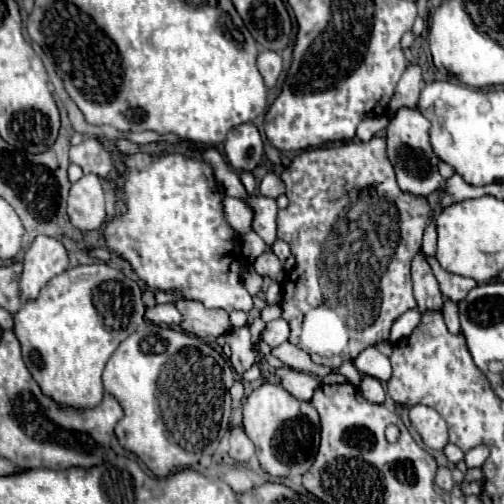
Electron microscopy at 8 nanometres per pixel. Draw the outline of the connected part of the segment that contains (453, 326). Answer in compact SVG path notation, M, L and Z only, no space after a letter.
M445 299L445 303L443 303L443 317L445 317L445 323L447 323L447 327L449 327L449 331L451 333L459 333L459 307L457 307L457 303L455 301L449 301L449 299Z

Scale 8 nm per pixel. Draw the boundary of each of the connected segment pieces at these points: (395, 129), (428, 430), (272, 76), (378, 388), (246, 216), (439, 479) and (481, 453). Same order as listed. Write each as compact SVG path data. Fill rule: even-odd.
M399 109L387 125L387 157L395 169L397 183L403 191L413 195L431 195L433 191L439 191L443 187L443 177L439 175L439 157L433 153L433 147L429 143L429 127L431 123L427 117L419 113L419 109Z
M415 405L409 409L409 419L429 449L443 449L447 445L447 425L433 407Z
M261 51L259 57L257 57L257 69L261 73L261 77L265 79L265 85L267 87L273 87L279 73L281 73L281 67L283 67L283 61L281 61L281 55L275 53L275 51Z
M365 377L361 389L363 389L363 397L367 401L371 401L371 403L383 403L385 401L385 389L383 389L381 381L377 381L373 377Z
M223 197L223 209L225 209L225 217L229 221L229 225L245 235L249 233L253 227L253 209L247 201L237 199L237 197Z
M439 467L437 475L435 475L435 483L443 489L443 491L451 491L455 487L453 479L451 479L451 469L449 467Z
M479 445L479 447L475 447L475 449L465 453L465 463L467 463L467 467L481 467L483 461L487 459L487 455L489 455L487 447Z

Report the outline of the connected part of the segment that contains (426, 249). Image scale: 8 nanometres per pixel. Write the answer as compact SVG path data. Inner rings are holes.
M433 221L433 223L425 229L423 245L421 245L423 253L425 253L425 255L429 255L429 257L433 257L433 255L435 255L435 239L437 239L437 233L435 233L435 221Z

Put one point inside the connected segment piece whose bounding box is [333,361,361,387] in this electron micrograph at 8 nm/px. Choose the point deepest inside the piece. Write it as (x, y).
(347, 369)

